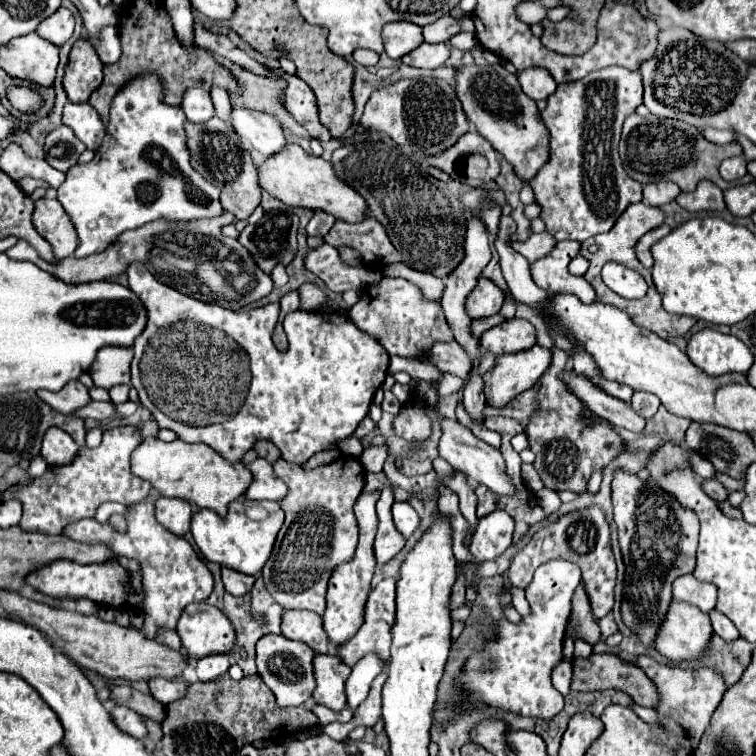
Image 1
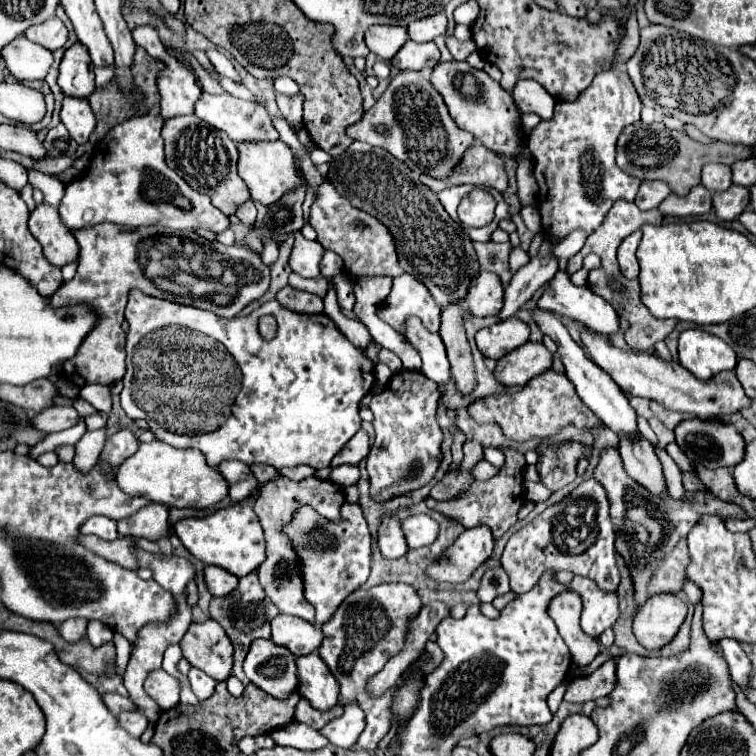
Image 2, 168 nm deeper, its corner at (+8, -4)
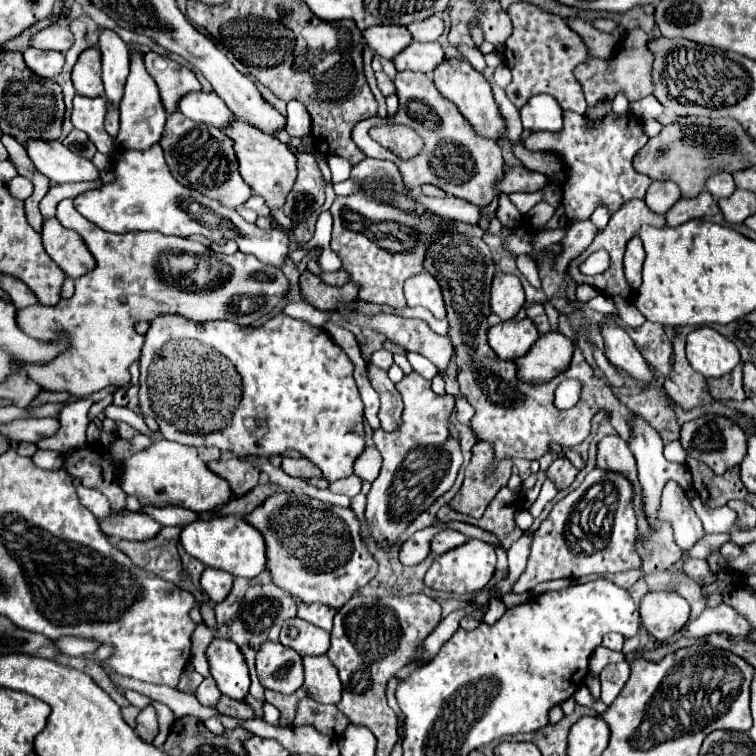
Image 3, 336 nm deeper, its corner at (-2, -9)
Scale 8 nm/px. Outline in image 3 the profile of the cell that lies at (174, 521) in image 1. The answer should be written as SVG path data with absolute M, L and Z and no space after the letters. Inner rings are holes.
M126 513L126 515L112 515L100 523L104 533L112 539L126 539L126 541L148 541L158 535L162 525L148 515L142 513Z

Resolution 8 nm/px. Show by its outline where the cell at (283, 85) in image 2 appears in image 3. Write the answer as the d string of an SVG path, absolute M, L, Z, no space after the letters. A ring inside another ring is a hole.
M300 101L288 103L288 115L286 115L286 131L290 137L304 137L310 135L310 115L304 109Z

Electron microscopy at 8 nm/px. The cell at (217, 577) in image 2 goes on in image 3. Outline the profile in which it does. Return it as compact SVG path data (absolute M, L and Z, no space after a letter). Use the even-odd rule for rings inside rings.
M204 569L202 579L200 579L202 591L208 595L212 603L220 603L222 599L226 599L226 595L232 589L232 583L234 583L234 577L218 569Z

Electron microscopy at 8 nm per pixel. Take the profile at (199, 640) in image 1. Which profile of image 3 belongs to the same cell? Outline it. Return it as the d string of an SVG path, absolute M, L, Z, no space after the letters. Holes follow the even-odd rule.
M214 639L206 649L206 657L210 663L210 675L214 677L218 689L224 695L242 701L248 695L250 677L238 645L230 639Z

